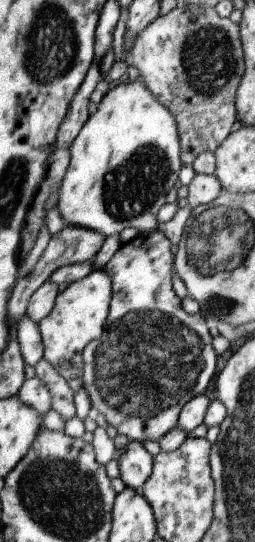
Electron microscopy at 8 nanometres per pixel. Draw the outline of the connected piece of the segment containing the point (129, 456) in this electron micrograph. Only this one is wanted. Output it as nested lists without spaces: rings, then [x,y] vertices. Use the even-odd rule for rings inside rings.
[[[132,441],[125,446],[118,464],[120,464],[120,478],[125,486],[140,493],[140,488],[144,488],[146,480],[152,474],[154,458],[141,442]]]

